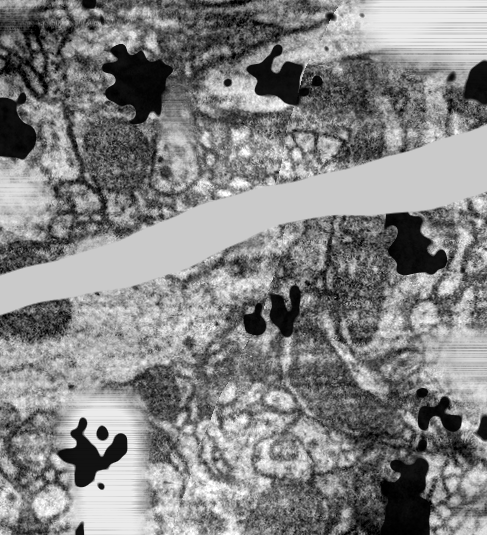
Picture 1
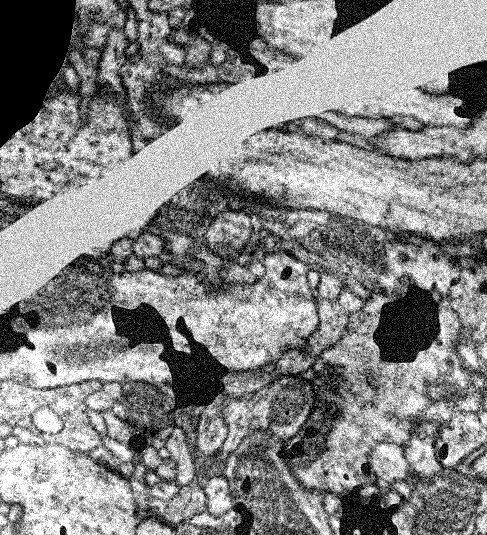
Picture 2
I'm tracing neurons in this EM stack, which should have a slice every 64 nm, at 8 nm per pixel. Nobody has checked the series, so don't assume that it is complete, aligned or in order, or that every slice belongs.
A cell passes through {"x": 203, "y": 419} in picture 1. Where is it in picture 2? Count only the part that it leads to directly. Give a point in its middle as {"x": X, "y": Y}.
{"x": 166, "y": 470}

